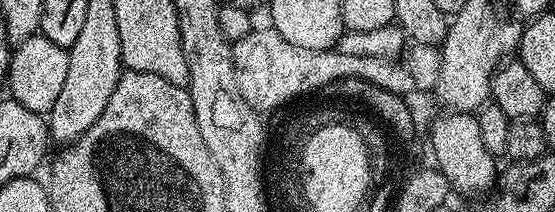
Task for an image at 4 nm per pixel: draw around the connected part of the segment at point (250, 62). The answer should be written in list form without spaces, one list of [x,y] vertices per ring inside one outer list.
[[[254,28],[247,36],[243,36],[243,40],[232,43],[232,47],[237,87],[243,100],[258,112],[273,110],[284,102],[292,103],[302,95],[322,89],[340,77],[358,77],[359,80],[369,81],[400,96],[408,96],[412,90],[432,91],[439,80],[441,68],[441,51],[436,46],[410,45],[400,60],[351,56],[340,48],[295,48],[295,44],[287,44],[287,40],[283,40],[283,36],[279,36],[272,28]]]

